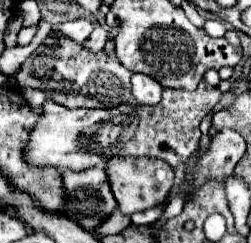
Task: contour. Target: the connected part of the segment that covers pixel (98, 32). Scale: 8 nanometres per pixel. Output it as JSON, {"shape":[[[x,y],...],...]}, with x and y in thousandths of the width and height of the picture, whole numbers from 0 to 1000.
{"shape":[[[378,111],[371,136],[363,136],[363,152],[339,169],[339,193],[355,193],[355,210],[394,210],[394,202],[418,193],[426,152],[434,152],[426,119],[410,119],[410,111]]]}

